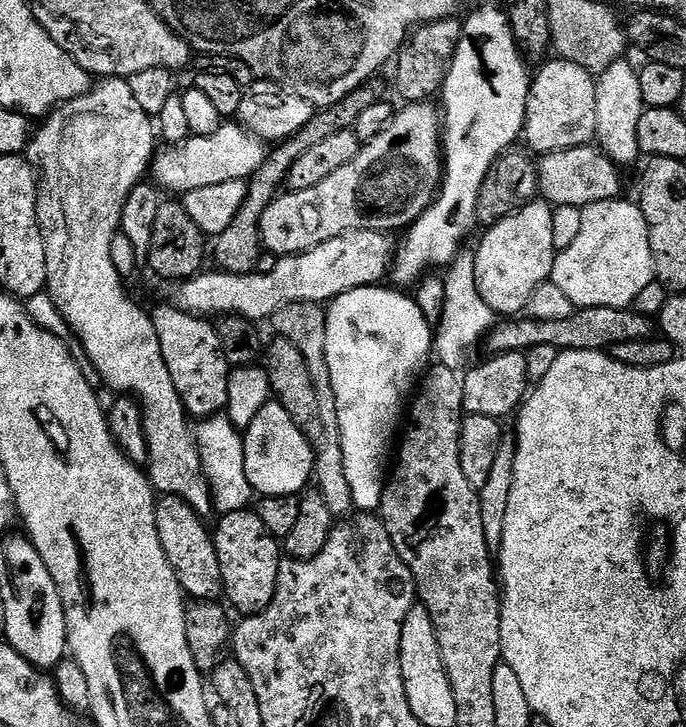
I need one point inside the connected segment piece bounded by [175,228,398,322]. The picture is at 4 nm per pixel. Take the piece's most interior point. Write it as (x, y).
(358, 259)

